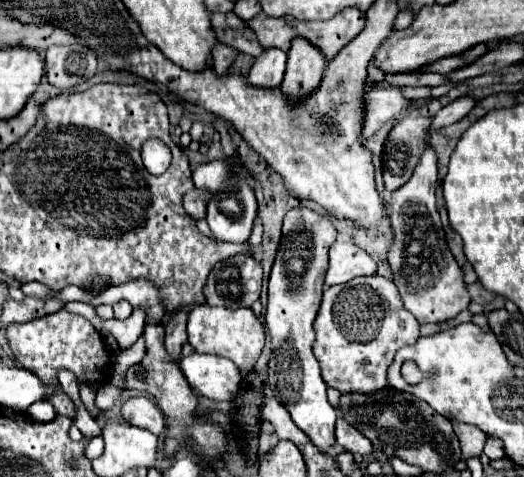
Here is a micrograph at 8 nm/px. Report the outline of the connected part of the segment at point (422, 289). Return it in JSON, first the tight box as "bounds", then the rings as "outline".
{"bounds":[388,147,470,323],"outline":[[[426,147],[410,181],[392,193],[388,207],[394,231],[394,241],[388,247],[392,281],[400,291],[404,307],[420,323],[448,321],[456,317],[462,309],[466,309],[470,301],[464,283],[464,273],[454,261],[454,255],[450,253],[448,243],[444,239],[444,229],[436,209],[436,179],[436,153],[430,147]]]}

